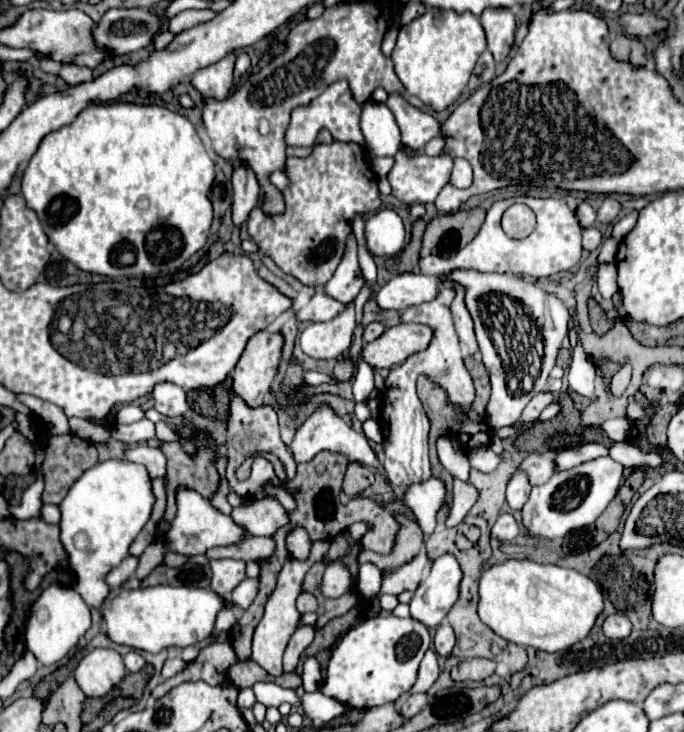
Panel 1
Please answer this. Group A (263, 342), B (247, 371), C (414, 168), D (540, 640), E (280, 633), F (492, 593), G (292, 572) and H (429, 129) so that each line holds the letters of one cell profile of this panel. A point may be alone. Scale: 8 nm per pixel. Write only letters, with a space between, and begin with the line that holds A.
A B
C
D F
E G
H

